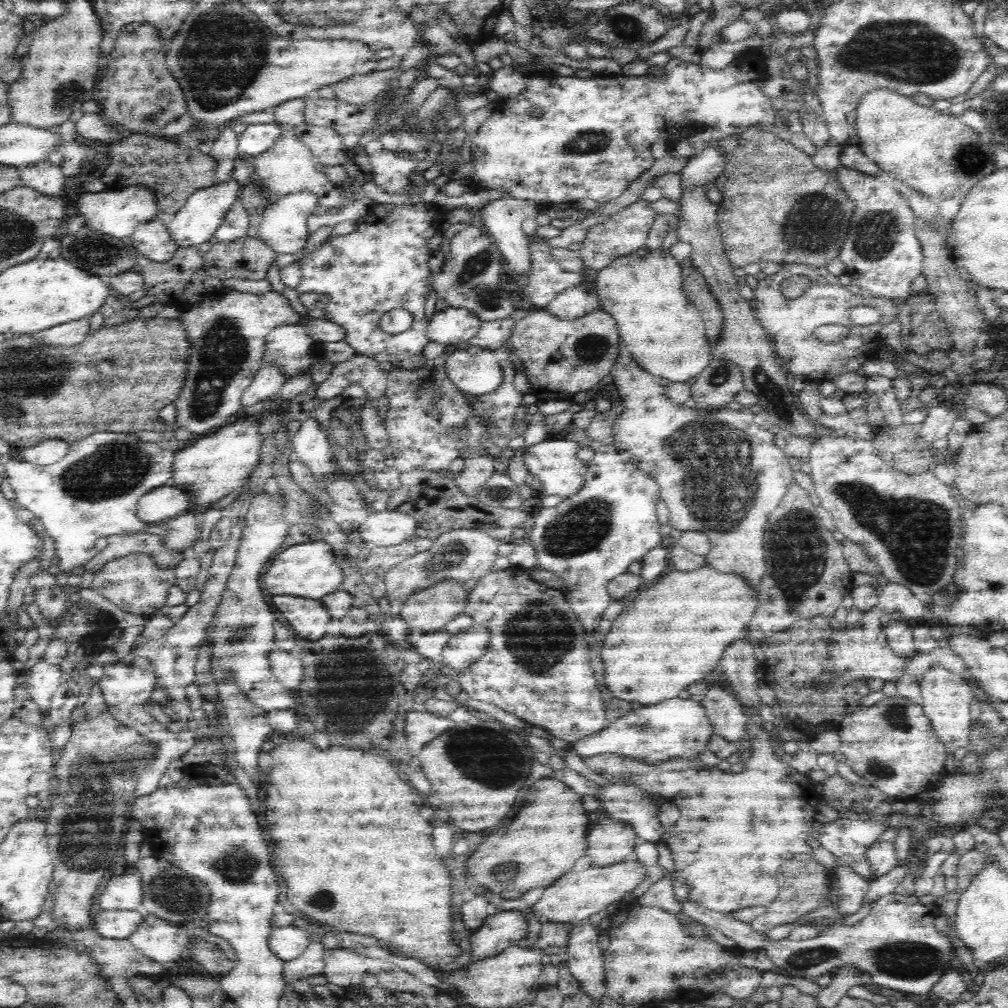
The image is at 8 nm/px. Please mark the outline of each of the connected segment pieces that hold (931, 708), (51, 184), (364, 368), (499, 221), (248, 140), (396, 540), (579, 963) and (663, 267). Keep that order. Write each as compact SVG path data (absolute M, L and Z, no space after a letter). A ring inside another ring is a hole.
M934 662L922 676L919 682L921 690L921 705L925 715L930 719L936 736L946 747L948 758L951 760L952 751L959 746L969 747L968 734L970 732L970 704L972 691L962 674L950 672L939 662Z
M48 160L26 164L20 168L20 184L33 188L46 196L62 195L64 186L64 173L60 165L54 166Z
M358 355L348 362L335 364L330 376L320 383L316 395L318 399L332 399L342 396L346 388L354 384L364 389L371 404L387 397L386 371L380 370L374 358Z
M506 197L504 199L490 200L480 208L484 230L493 239L494 245L500 251L502 260L508 263L508 266L520 276L528 276L530 274L528 239L523 231L522 223L526 218L537 215L536 206L538 206L538 203L534 201L512 200L512 198Z
M276 122L248 125L246 130L239 135L237 153L239 156L248 155L256 158L266 150L274 148L282 135L281 125Z
M385 508L383 511L376 511L369 514L367 519L359 525L359 528L360 530L358 530L357 534L360 536L360 540L356 540L356 542L386 547L412 540L414 531L418 528L418 523L416 523L416 519L410 516L410 514L389 511Z
M589 919L572 923L570 934L568 934L568 946L565 952L568 954L568 961L565 966L573 974L573 977L580 983L581 989L593 998L596 1002L605 995L604 985L604 958L603 950L598 946L599 932Z
M644 246L644 248L637 250L634 254L622 255L621 257L614 259L614 262L611 262L606 268L596 272L596 278L592 278L593 282L591 283L596 290L600 308L604 309L608 314L611 314L614 317L614 320L616 320L622 348L626 348L626 351L632 356L632 359L638 364L639 368L642 368L642 370L648 372L648 374L658 377L659 379L664 378L664 380L668 380L670 383L686 383L688 380L696 378L698 375L702 374L702 371L708 368L708 364L710 364L712 360L712 346L708 341L702 317L698 310L696 310L696 307L686 299L686 295L684 295L684 291L682 291L683 277L680 272L683 267L683 264L678 263L676 259L670 256L670 251L662 249L648 251Z

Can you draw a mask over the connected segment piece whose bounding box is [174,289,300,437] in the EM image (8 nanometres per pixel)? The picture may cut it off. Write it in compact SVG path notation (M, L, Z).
M232 289L229 293L222 295L220 298L214 298L213 301L210 301L210 297L205 296L201 301L194 302L193 306L190 306L190 310L181 314L180 317L181 320L184 320L186 335L188 335L188 339L190 339L190 343L192 343L192 354L190 354L190 358L188 358L188 371L183 384L183 392L178 396L178 400L175 400L174 403L177 408L177 417L175 422L179 428L189 430L193 437L205 436L214 433L215 430L222 428L233 418L240 415L238 409L242 404L242 396L244 396L244 394L246 394L246 390L250 388L256 371L258 371L264 364L264 358L266 356L266 338L270 336L270 332L272 332L272 330L276 330L276 328L280 328L280 326L284 326L284 324L299 324L300 317L298 317L298 313L294 311L293 306L290 305L288 299L284 298L282 293L278 293L272 289L262 295L254 295L254 292L251 291L249 293L242 293Z

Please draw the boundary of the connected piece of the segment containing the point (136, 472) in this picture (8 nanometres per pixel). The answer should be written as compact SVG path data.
M102 431L85 436L69 446L66 456L51 466L36 466L24 460L10 459L4 464L3 478L12 486L14 498L21 508L30 510L43 534L55 542L55 555L60 558L59 569L64 572L80 571L86 562L94 558L98 549L94 542L102 536L123 535L138 530L146 523L138 519L138 499L146 492L169 484L174 474L176 450L163 449L154 442L139 440L137 433L111 433Z

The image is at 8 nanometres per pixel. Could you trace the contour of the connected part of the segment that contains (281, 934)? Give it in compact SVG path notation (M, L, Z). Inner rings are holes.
M290 924L272 929L269 936L269 947L279 960L287 962L305 952L311 939L310 933L304 927Z

